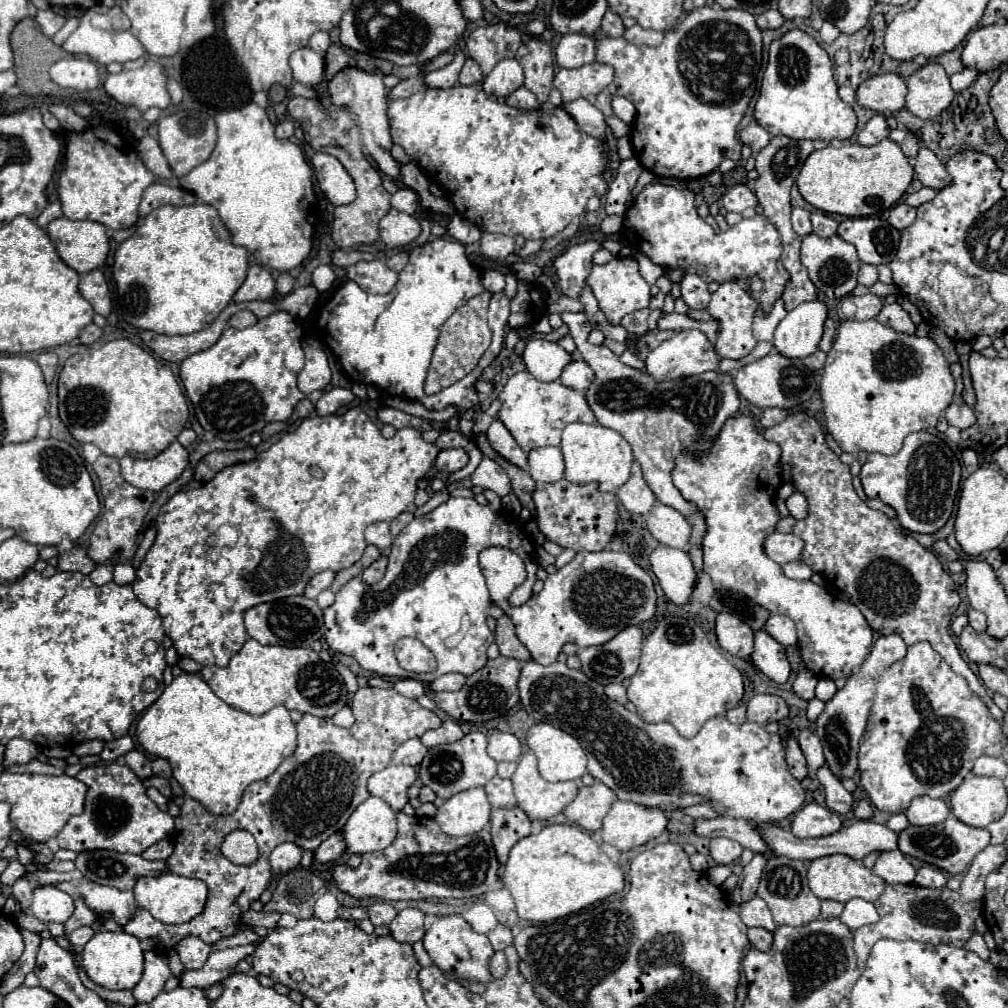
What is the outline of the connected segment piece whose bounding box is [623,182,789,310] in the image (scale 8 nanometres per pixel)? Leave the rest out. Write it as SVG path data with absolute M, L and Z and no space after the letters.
M659 182L645 186L623 216L623 234L639 252L649 256L651 262L667 270L681 268L687 274L697 268L697 274L705 282L729 282L739 276L749 276L751 296L765 310L781 298L789 280L789 272L781 264L783 248L779 232L765 216L741 220L727 232L715 234L715 230L697 214L693 192L685 188L673 188Z

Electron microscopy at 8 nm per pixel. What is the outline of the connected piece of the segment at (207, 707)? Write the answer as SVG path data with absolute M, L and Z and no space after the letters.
M189 672L179 674L163 690L157 702L153 702L153 706L145 710L145 714L137 722L135 732L139 744L149 754L169 760L173 776L181 784L185 794L203 804L211 814L233 814L241 802L245 788L255 780L265 780L267 776L271 776L277 766L297 748L295 722L289 718L289 710L285 706L275 706L261 716L241 712L225 704L199 674Z

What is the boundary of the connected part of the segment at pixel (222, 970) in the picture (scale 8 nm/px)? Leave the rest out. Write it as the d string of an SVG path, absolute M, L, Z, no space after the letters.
M245 944L245 946L235 946L235 948L211 952L203 970L185 970L183 976L179 978L179 982L185 988L191 988L191 986L209 988L211 984L225 980L231 974L231 970L235 968L235 964L239 960L249 958L255 952L255 948L257 948L257 944Z

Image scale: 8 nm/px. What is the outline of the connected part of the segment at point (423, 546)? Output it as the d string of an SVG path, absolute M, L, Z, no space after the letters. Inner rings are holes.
M485 490L487 504L481 506L471 498L449 498L433 512L415 518L403 532L393 540L389 564L383 580L377 584L365 584L359 578L349 580L335 596L335 604L325 610L325 640L333 652L347 654L359 662L359 666L367 672L391 678L415 678L425 684L447 672L461 672L463 676L471 676L481 670L487 662L487 648L493 642L493 632L487 628L487 616L497 616L501 612L497 604L491 600L489 590L485 586L483 572L479 568L479 552L489 546L509 548L521 556L527 566L527 572L537 572L535 548L523 530L509 522L501 514L501 498L491 490ZM413 636L419 638L437 658L437 672L433 674L411 674L401 670L397 658L393 654L393 646L399 638Z

